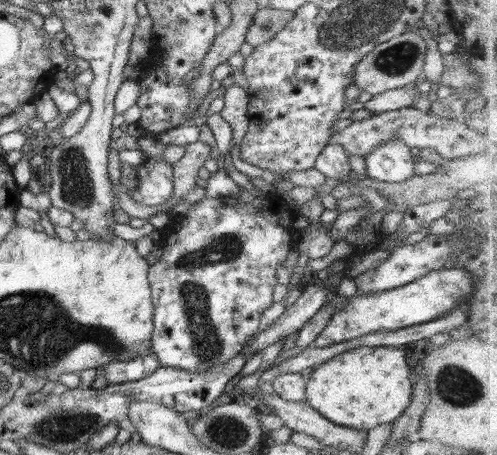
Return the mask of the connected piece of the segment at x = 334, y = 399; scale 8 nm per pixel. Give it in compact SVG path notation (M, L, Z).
M364 346L338 353L312 370L306 396L312 408L342 427L368 432L381 424L394 423L411 403L406 354L402 348L392 346Z

